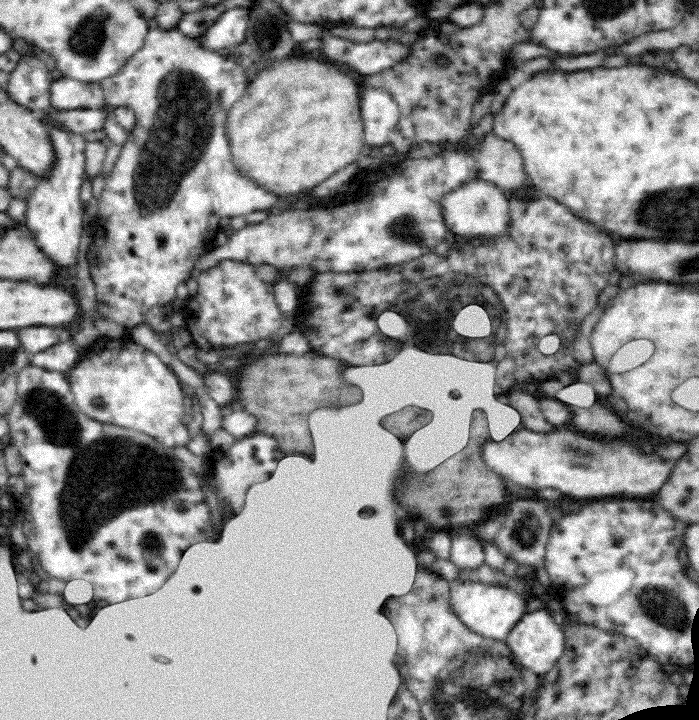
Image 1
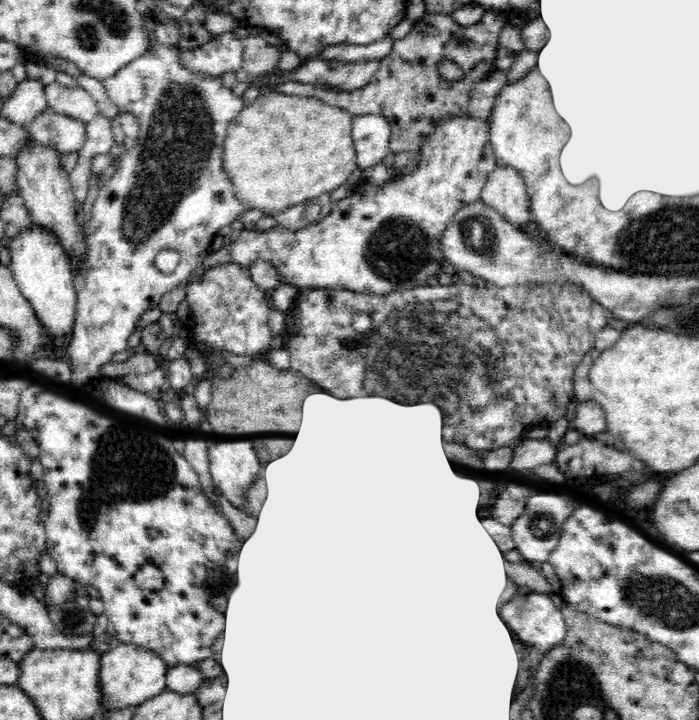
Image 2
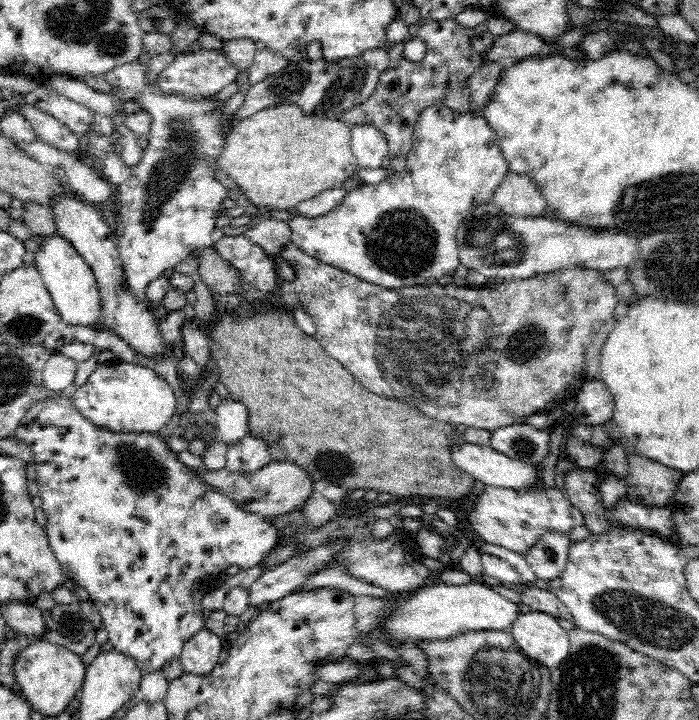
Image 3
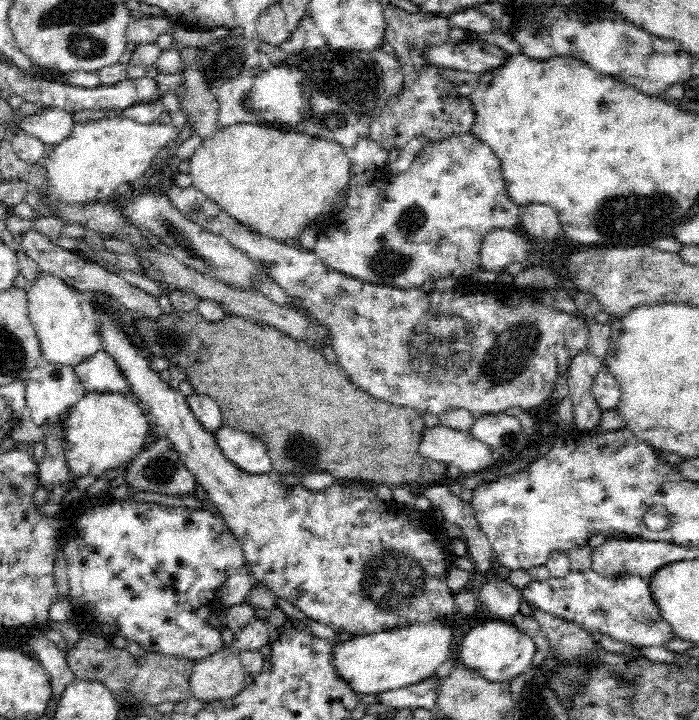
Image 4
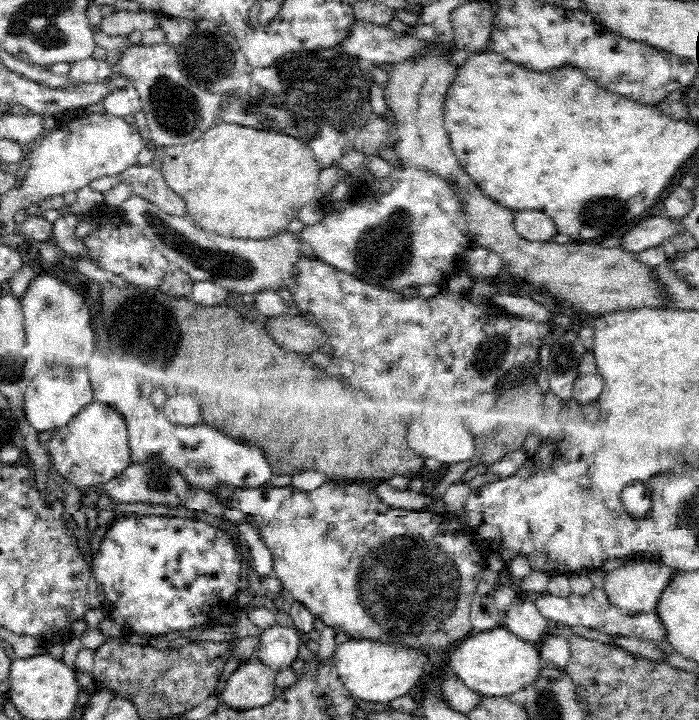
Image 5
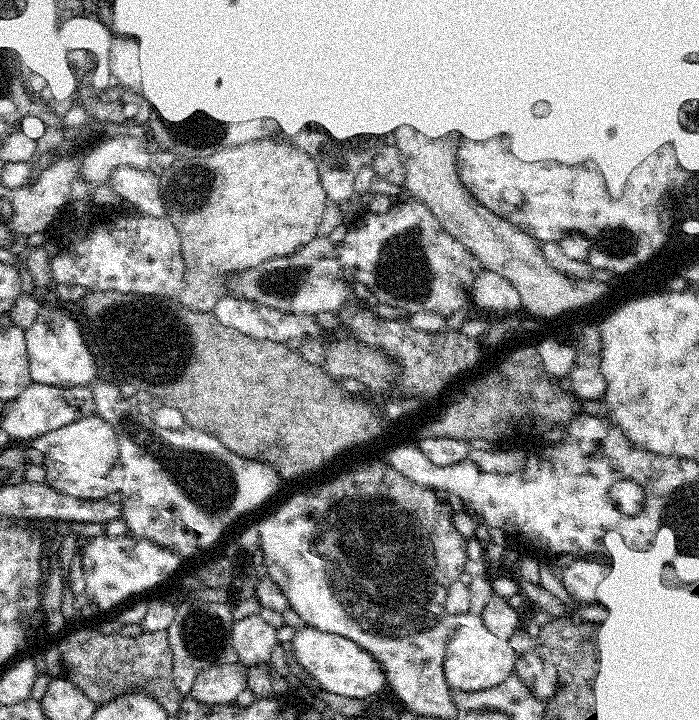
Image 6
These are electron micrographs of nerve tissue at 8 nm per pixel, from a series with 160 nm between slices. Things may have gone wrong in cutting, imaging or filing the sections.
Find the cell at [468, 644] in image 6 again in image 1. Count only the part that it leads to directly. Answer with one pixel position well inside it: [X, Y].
[536, 641]

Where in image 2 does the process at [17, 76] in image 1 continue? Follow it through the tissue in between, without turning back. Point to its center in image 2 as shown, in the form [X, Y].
[28, 100]

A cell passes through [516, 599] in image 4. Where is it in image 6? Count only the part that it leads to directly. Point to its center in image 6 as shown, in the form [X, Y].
[502, 621]

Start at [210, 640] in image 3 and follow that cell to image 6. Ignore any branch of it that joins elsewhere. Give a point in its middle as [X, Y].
[217, 684]

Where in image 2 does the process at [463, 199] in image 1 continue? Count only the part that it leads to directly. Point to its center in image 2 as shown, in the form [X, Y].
[479, 241]

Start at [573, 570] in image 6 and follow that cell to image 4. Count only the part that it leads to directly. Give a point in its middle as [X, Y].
[617, 558]

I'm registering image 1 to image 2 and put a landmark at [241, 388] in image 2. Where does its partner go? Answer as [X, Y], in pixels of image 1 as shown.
[254, 369]

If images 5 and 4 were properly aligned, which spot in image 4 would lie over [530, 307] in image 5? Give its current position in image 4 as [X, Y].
[545, 315]

